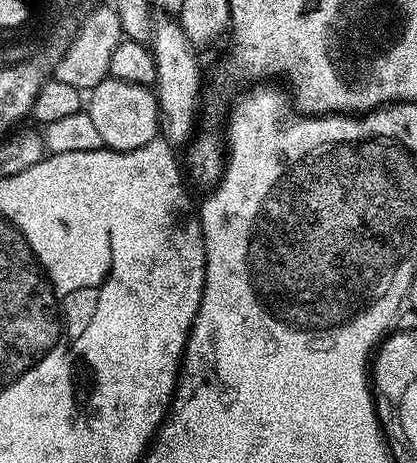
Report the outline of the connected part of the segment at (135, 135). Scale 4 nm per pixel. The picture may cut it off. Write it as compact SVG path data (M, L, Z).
M106 77L89 93L86 111L97 129L102 146L109 150L120 153L139 152L159 135L159 106L156 95L149 87L141 84Z

